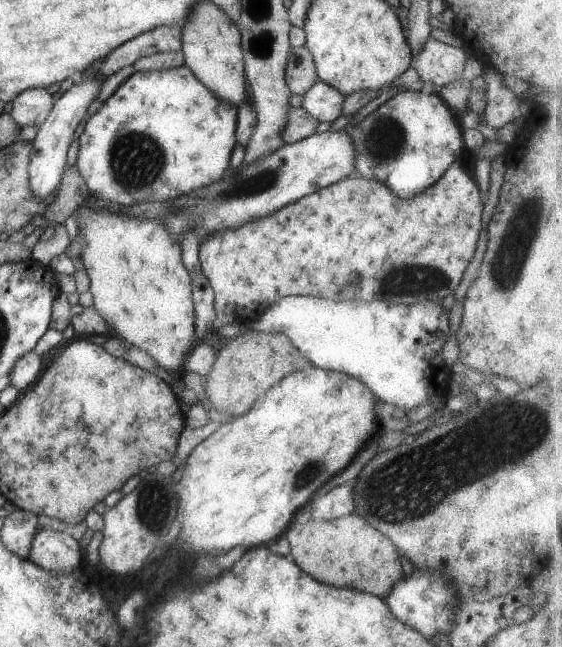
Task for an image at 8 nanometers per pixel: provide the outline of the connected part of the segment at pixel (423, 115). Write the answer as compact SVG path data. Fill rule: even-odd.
M399 90L396 96L349 129L349 133L355 142L357 152L355 170L364 178L383 182L402 198L420 194L432 186L432 183L438 182L450 165L459 163L465 148L463 132L458 128L458 122L454 124L454 116L446 107L439 92L425 95L420 91Z

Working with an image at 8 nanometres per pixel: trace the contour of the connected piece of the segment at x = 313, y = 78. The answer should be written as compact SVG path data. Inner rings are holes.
M305 45L291 47L285 77L292 94L303 95L314 86L314 83L318 82L312 53Z

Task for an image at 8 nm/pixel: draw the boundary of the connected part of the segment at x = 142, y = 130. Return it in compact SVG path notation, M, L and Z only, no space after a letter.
M182 65L171 69L153 71L136 71L104 103L102 109L86 122L84 132L79 136L80 150L76 164L92 197L104 199L108 204L122 207L131 207L135 203L146 201L174 201L193 190L219 181L230 168L230 157L237 143L237 108L232 103L224 102L215 92L212 92L188 66Z

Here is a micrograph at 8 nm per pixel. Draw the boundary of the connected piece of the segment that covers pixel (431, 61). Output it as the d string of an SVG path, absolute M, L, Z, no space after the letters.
M432 33L425 40L421 51L412 57L411 66L420 80L432 82L439 91L463 77L468 58L461 47L449 45L439 34Z

